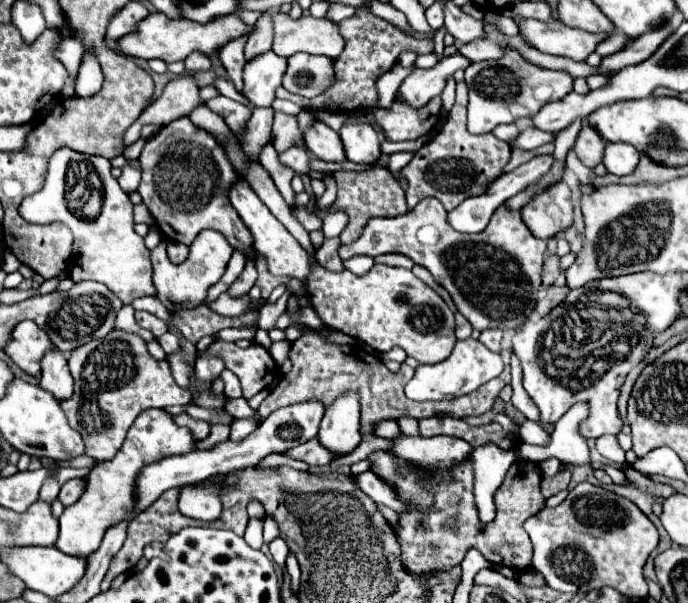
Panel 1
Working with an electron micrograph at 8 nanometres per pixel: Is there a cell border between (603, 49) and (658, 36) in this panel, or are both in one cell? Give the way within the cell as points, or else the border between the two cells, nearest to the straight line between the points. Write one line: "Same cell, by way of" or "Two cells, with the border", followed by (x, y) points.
Two cells, with the border (603, 58), (612, 56), (614, 55), (614, 53), (619, 53), (620, 51), (622, 51), (622, 49), (625, 49), (633, 40)

